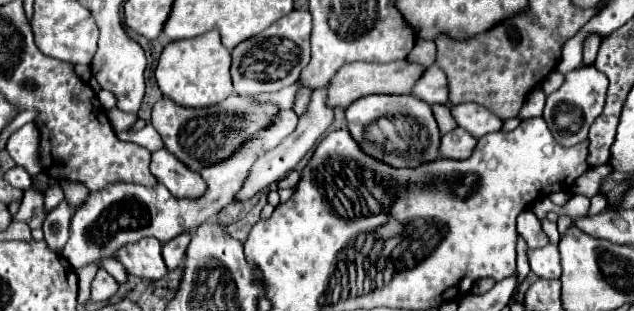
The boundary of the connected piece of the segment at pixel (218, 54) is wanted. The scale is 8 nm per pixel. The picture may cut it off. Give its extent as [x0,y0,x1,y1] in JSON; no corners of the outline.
[154,29,232,107]

